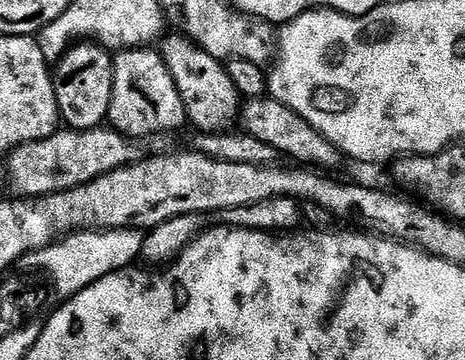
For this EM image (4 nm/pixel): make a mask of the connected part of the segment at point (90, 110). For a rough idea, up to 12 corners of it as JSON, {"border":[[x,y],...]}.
{"border":[[78,42],[53,69],[61,123],[107,123],[114,56]]}

